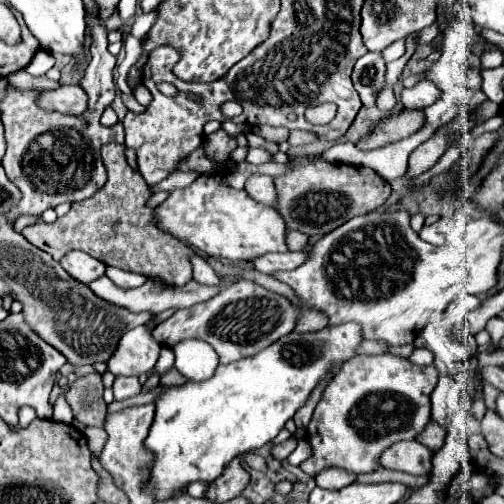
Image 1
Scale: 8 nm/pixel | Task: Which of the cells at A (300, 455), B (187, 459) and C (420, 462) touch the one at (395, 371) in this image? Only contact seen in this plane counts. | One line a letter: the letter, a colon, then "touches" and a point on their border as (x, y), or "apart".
A: touches (311, 451)
B: touches (348, 361)
C: touches (391, 445)

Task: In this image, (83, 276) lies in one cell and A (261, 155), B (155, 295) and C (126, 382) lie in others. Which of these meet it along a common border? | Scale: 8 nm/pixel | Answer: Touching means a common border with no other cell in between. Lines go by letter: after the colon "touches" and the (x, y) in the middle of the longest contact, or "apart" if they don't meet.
A: apart
B: touches (95, 279)
C: apart

